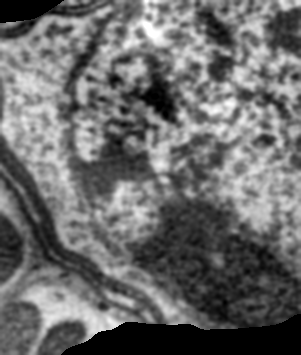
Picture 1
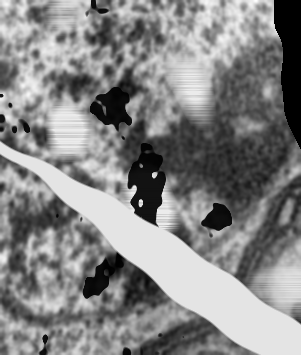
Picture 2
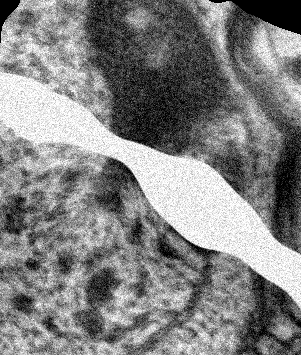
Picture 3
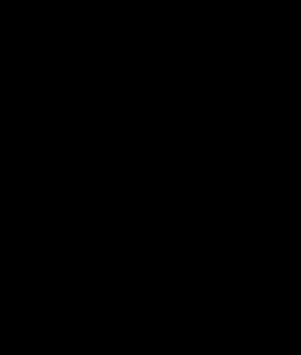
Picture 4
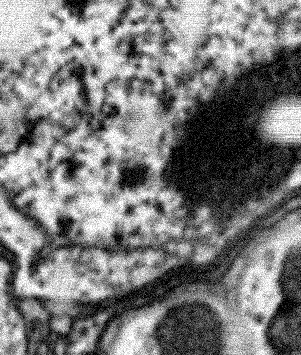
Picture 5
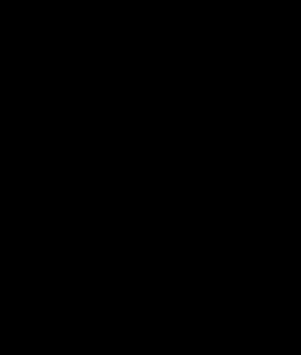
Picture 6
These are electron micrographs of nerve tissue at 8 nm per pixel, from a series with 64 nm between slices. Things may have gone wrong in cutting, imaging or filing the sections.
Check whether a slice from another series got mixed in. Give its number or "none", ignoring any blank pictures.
none

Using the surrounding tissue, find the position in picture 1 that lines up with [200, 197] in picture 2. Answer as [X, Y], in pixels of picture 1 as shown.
[147, 214]

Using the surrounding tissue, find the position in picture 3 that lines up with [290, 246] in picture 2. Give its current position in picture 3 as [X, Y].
[287, 84]

